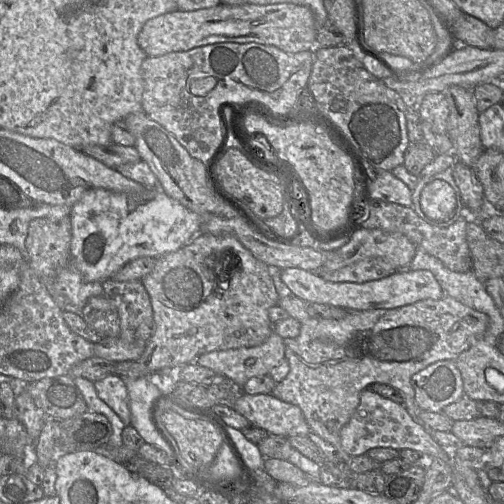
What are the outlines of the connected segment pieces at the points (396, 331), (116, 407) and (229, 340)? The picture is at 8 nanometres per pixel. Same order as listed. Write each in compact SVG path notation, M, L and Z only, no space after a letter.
M446 295L439 300L426 299L394 309L349 311L342 319L310 317L301 323L297 337L284 339L285 359L290 370L282 381L276 383L272 394L282 401L297 405L302 410L311 433L318 435L338 450L339 461L336 467L351 487L355 487L358 474L351 469L352 456L343 449L340 432L359 405L360 393L371 384L391 386L401 393L404 407L411 418L416 423L420 423L422 410L415 401L411 377L435 362L454 361L459 354L486 336L488 323L486 314Z
M109 374L94 382L98 396L104 400L123 420L131 423L131 411L126 381L117 374Z
M202 231L184 247L157 258L153 270L142 279L142 283L150 296L154 317L154 332L146 342L144 353L138 359L139 363L147 370L147 375L158 372L176 372L182 366L195 362L204 353L259 346L273 333L273 324L269 318L269 309L278 305L280 298L272 275L269 273L269 267L264 262L258 260L235 236L216 236Z

